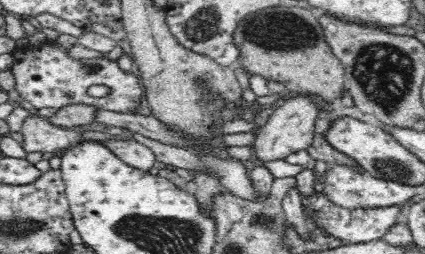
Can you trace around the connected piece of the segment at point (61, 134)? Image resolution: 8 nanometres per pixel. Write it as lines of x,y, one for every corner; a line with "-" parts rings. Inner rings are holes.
29,115
21,126
24,134
22,147
27,152
57,152
56,156
48,159
49,170
60,169
63,148
83,142
79,133
71,128
55,126
43,117

